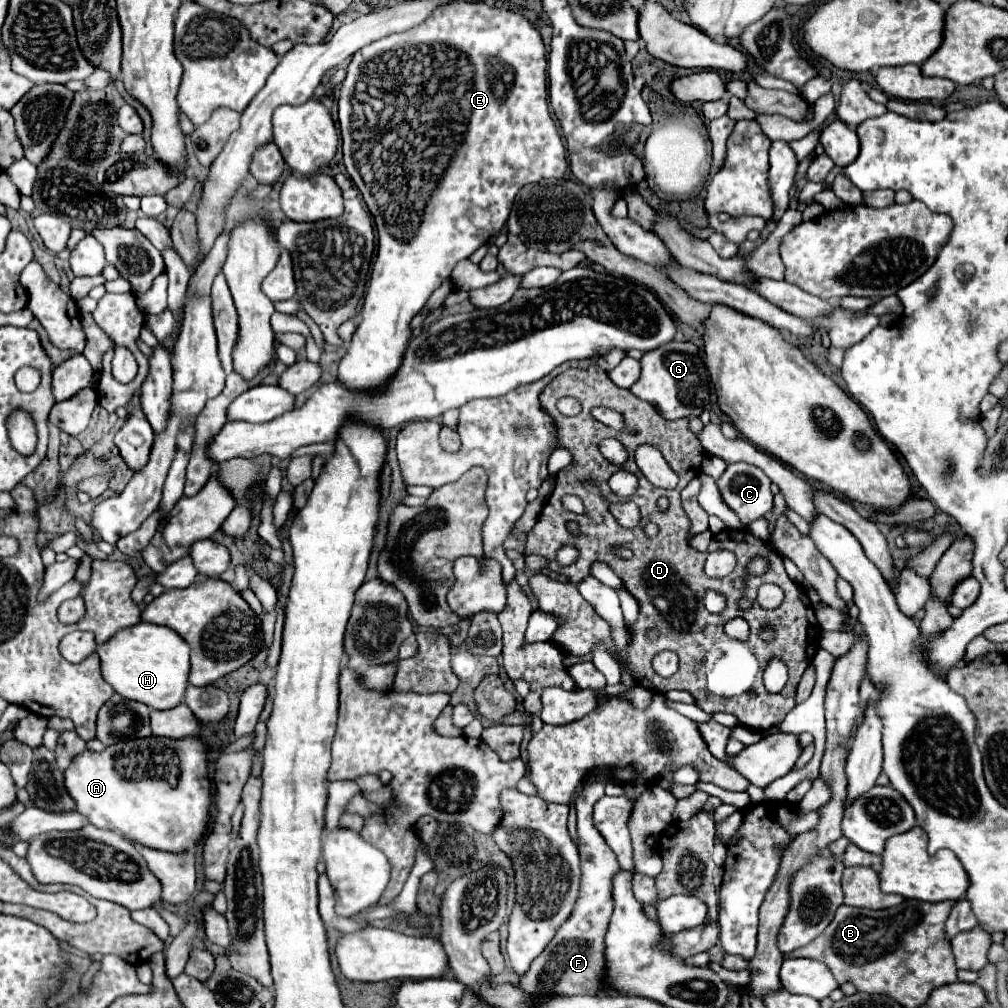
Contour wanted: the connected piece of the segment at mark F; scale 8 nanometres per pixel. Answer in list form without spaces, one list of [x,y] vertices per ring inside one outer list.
[[[586,784],[575,799],[579,855],[581,855],[581,889],[573,913],[559,927],[545,951],[535,959],[529,973],[521,979],[525,991],[561,991],[561,995],[595,995],[601,991],[603,975],[603,935],[613,911],[611,879],[619,863],[605,839],[593,827],[593,805],[605,794],[605,784]]]

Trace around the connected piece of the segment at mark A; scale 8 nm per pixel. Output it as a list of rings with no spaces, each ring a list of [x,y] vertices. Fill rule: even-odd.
[[[155,735],[119,741],[99,753],[85,749],[75,755],[71,765],[63,771],[65,787],[75,801],[77,811],[85,815],[91,825],[121,833],[133,843],[145,843],[147,847],[157,847],[159,851],[189,851],[205,837],[209,827],[211,783],[207,779],[205,751],[207,749],[199,737],[161,739]]]

